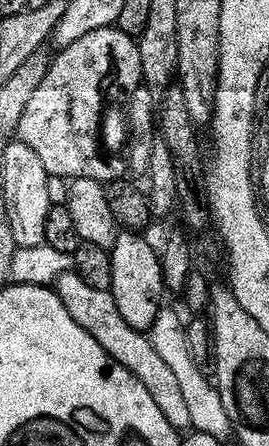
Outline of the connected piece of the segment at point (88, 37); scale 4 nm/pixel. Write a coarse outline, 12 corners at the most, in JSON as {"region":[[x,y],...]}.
{"region":[[116,26],[49,61],[18,123],[51,178],[127,175],[99,136],[108,60],[140,56]]}

